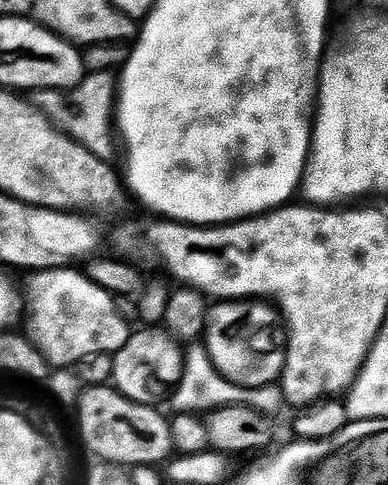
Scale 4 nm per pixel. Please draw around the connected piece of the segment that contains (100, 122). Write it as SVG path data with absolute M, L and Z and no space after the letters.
M112 72L86 74L81 83L67 92L47 90L34 92L33 103L38 110L44 112L58 130L71 136L95 153L105 162L112 162L115 155L115 110L120 78Z

